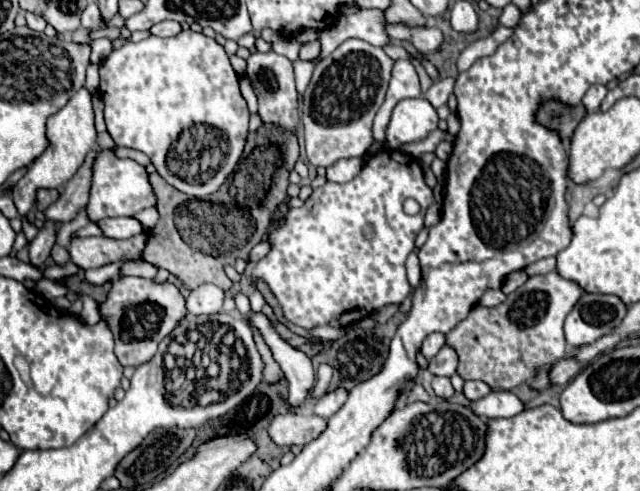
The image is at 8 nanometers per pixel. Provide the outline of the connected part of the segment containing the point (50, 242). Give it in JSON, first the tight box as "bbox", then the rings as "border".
{"bbox":[29,223,55,267],"border":[[[45,223],[45,227],[37,233],[37,237],[29,243],[29,261],[35,267],[41,267],[49,257],[51,247],[55,245],[55,225]]]}

